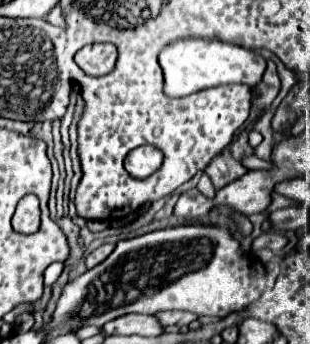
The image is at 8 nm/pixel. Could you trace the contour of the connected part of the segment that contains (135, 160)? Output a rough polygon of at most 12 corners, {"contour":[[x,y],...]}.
{"contour":[[141,145],[125,157],[125,169],[135,179],[153,175],[163,153]]}

